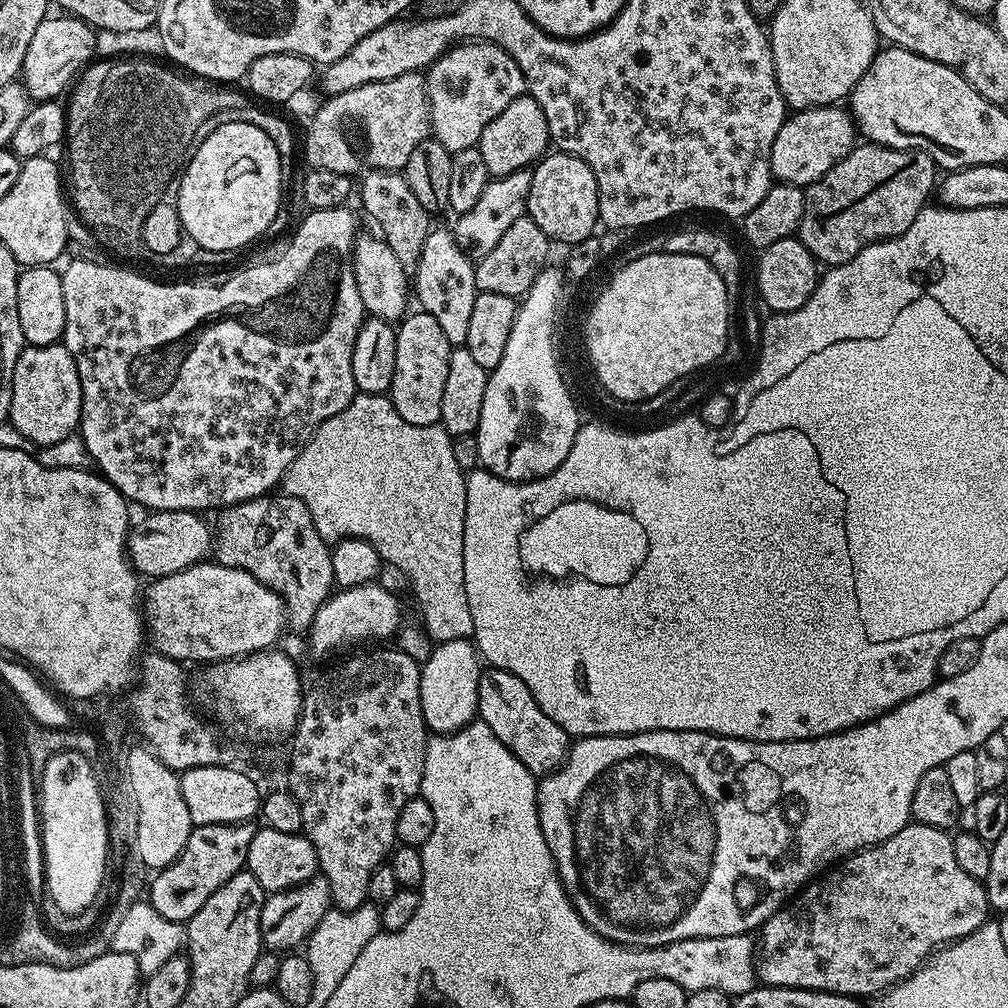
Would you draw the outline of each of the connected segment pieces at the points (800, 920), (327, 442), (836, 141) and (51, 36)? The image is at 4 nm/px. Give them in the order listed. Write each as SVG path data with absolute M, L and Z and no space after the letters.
M910 822L888 840L873 844L871 848L861 848L859 852L840 860L831 870L805 884L802 895L804 897L797 904L789 903L780 911L773 912L772 917L763 921L758 929L758 943L754 948L754 976L761 985L769 988L805 988L811 992L837 992L840 996L875 998L887 992L892 985L899 984L900 981L914 975L933 952L981 928L989 919L988 912L990 913L988 889L981 881L970 878L970 874L966 874L962 866L958 866L958 861L954 859L952 836L945 829L915 822Z
M360 392L334 418L322 422L318 430L310 438L307 446L298 454L296 461L291 464L282 477L282 488L287 495L298 498L310 510L310 518L314 518L314 526L318 534L329 542L344 540L347 536L362 538L378 550L381 561L385 565L393 564L402 575L408 576L408 584L416 595L416 604L420 607L420 616L424 619L423 631L429 641L441 644L442 642L454 642L455 640L467 640L474 633L474 617L470 614L470 602L468 601L468 587L464 581L464 523L466 522L466 472L458 466L454 459L453 437L448 435L440 424L430 426L414 426L394 410L391 399L387 395L375 396L369 392Z
M840 106L793 111L778 130L778 138L774 138L774 146L770 150L772 175L782 184L812 184L822 178L826 170L842 162L857 140L858 129L849 113L845 109L843 112Z
M52 14L41 22L38 30L34 30L34 38L30 38L30 46L26 46L22 83L29 97L36 102L55 101L60 96L59 92L64 87L67 89L77 73L87 68L93 57L97 55L95 54L97 33L91 24L67 14L56 15L60 16Z

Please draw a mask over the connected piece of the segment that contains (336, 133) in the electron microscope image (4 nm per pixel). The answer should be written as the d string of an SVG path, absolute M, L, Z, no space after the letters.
M420 72L402 74L398 78L390 78L382 82L370 82L366 86L358 86L358 90L346 90L337 96L328 96L325 101L325 104L313 114L312 121L308 124L308 133L305 134L304 140L302 136L302 156L303 159L305 156L309 160L307 163L311 167L321 168L322 170L334 170L334 174L346 174L350 177L377 170L402 170L406 166L410 154L414 151L414 146L418 146L418 142L429 139L430 105L428 103L428 86L425 77Z

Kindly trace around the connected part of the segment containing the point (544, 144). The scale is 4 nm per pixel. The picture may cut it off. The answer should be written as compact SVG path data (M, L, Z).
M527 94L514 98L514 102L510 102L502 114L498 114L498 118L481 127L478 147L486 161L489 177L514 174L514 170L523 168L531 169L550 148L548 119L542 106L538 106L538 102L534 102L534 98Z

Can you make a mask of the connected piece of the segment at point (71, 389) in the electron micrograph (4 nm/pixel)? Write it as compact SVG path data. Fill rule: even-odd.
M63 343L50 346L28 346L23 349L14 366L14 382L8 420L30 442L40 448L62 438L73 435L80 427L80 407L82 406L82 386L78 370L70 350Z

